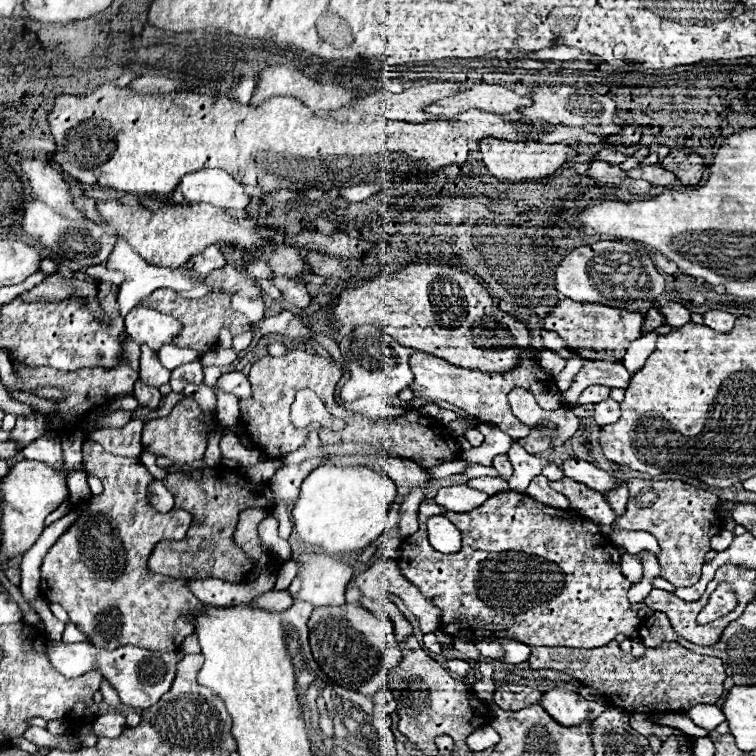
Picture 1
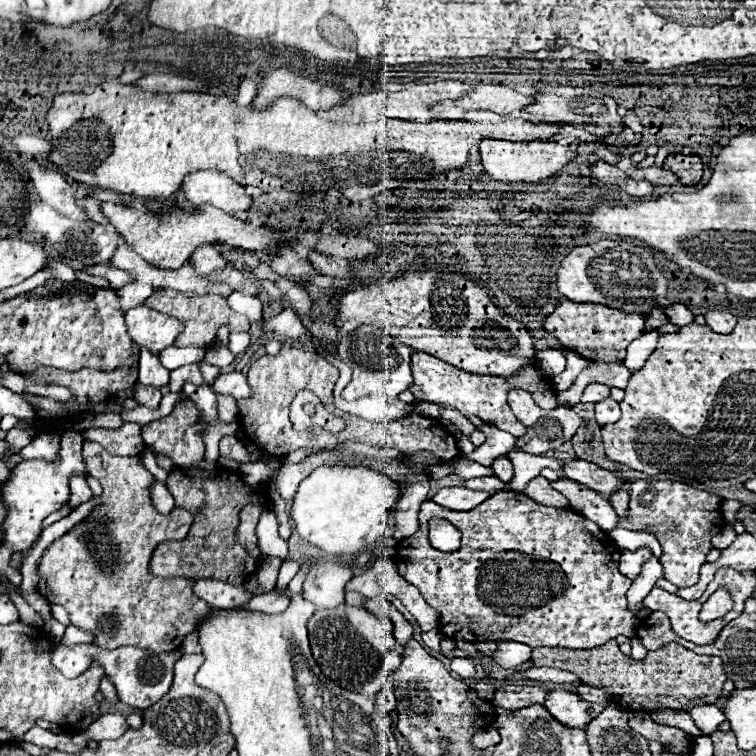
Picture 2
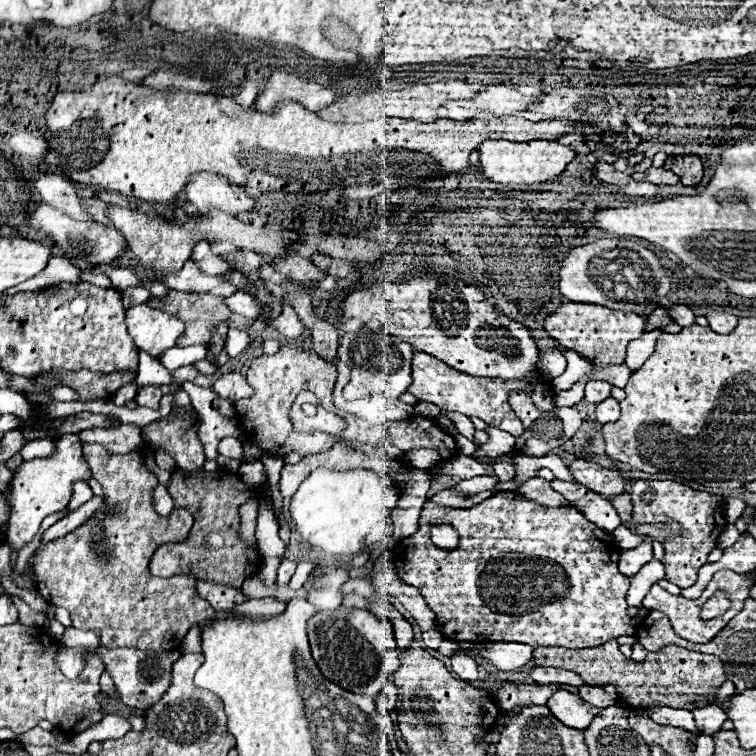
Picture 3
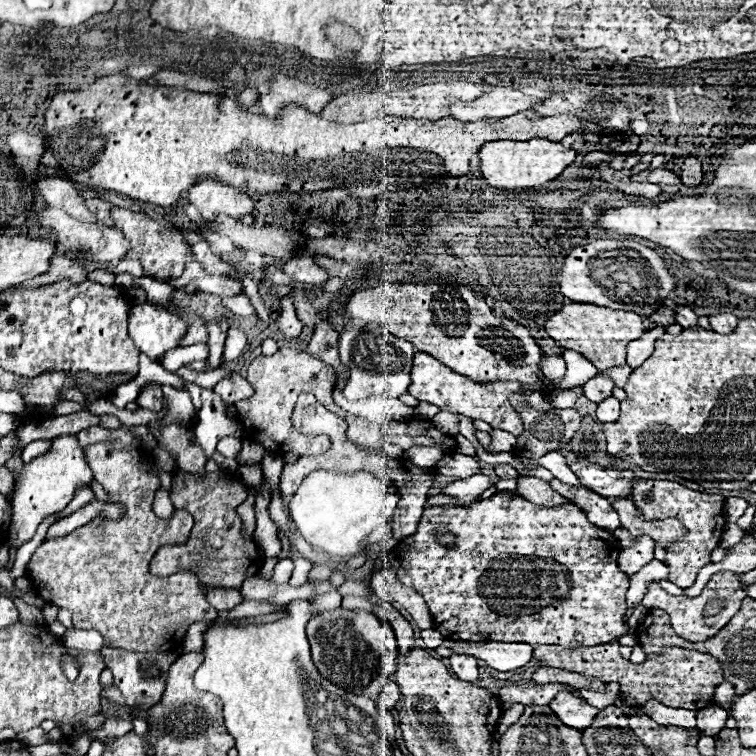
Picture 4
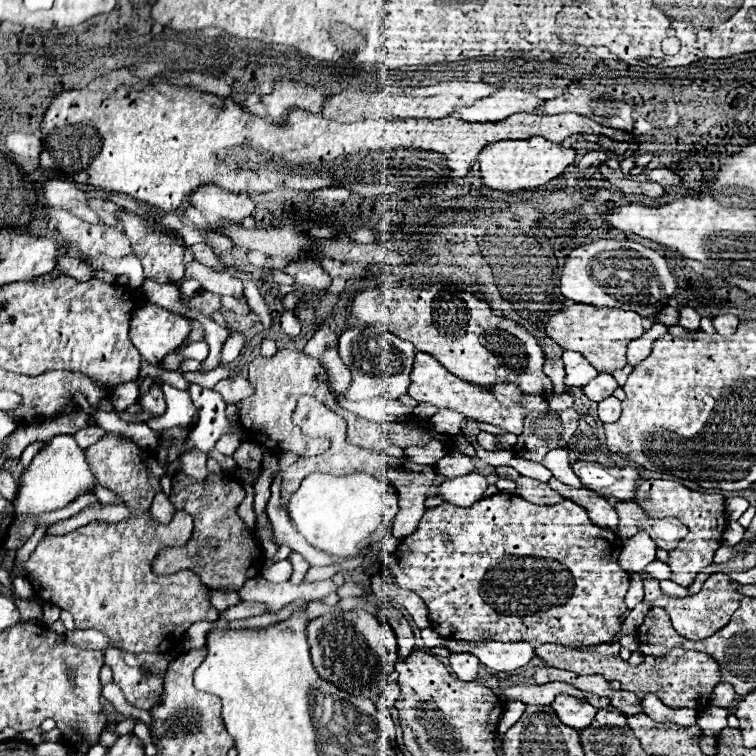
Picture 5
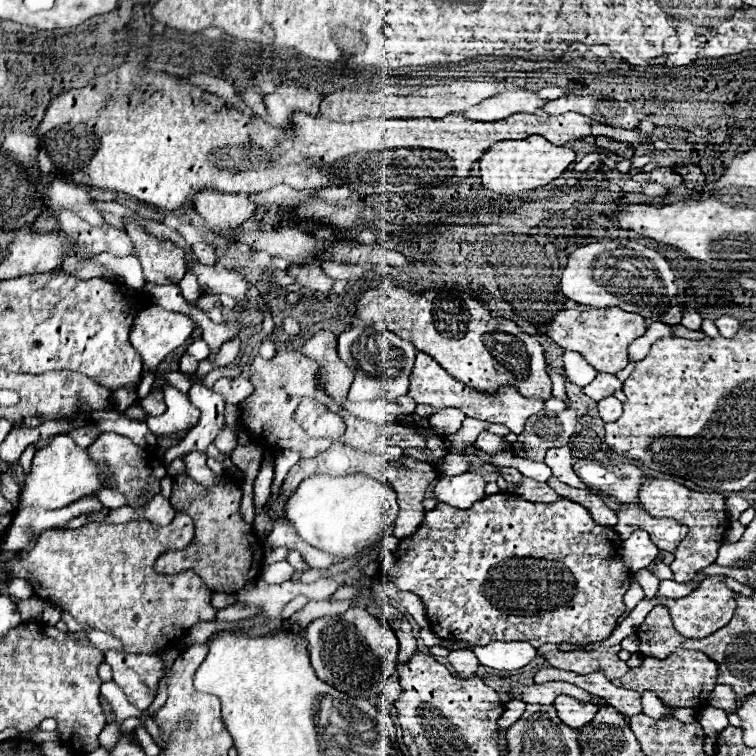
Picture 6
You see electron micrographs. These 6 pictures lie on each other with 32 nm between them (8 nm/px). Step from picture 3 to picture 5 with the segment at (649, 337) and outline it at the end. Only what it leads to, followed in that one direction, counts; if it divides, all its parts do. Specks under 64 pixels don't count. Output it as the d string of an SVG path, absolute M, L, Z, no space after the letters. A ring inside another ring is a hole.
M654 324L650 330L646 330L642 334L642 338L632 340L628 344L628 364L638 366L642 360L646 360L646 356L650 356L650 348L654 346L654 342L664 336L668 332L668 328L664 324Z

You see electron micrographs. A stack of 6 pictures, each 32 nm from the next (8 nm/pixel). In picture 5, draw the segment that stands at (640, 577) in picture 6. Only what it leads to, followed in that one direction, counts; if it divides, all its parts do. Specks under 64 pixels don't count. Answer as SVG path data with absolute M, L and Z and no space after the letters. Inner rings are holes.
M712 574L702 590L694 596L688 596L686 600L684 598L672 598L672 596L666 596L660 586L658 586L658 580L650 578L644 582L644 602L650 604L652 608L654 606L660 606L664 608L668 614L670 614L670 620L672 620L672 626L674 630L684 636L686 640L706 640L706 636L714 636L714 632L718 632L720 628L724 628L732 614L738 610L738 600L744 596L742 592L738 592L732 582L736 582L734 578L730 578L728 574Z

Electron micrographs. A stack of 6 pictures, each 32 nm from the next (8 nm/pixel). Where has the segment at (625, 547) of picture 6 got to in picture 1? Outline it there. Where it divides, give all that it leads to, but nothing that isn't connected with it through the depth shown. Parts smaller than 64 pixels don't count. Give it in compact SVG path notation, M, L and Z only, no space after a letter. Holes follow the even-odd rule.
M624 554L620 564L622 564L622 574L624 574L632 584L640 582L640 578L642 578L642 564L640 564L640 560L638 560L636 556Z

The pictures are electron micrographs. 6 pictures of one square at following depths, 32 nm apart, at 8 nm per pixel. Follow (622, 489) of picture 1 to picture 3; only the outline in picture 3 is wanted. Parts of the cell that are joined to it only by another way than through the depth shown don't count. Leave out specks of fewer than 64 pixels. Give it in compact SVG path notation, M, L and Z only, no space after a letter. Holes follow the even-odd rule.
M624 492L623 494L612 496L610 500L612 500L612 506L617 511L619 517L622 518L624 522L628 522L628 520L630 520L630 516L632 516L632 503L630 495Z

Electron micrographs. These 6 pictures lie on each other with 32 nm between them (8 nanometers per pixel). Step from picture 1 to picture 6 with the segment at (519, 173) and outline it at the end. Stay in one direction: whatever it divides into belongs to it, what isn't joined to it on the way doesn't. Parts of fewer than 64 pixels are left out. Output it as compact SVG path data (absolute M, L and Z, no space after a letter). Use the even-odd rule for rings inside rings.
M530 136L526 140L502 140L488 148L480 158L480 178L484 188L500 192L500 194L516 194L524 190L540 188L554 178L560 178L560 174L568 168L568 164L574 162L574 150L550 144L542 136Z

